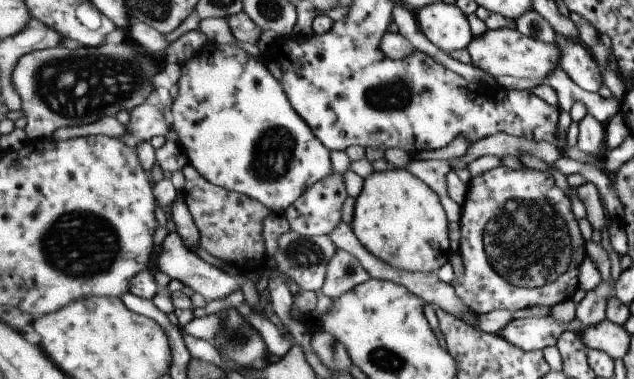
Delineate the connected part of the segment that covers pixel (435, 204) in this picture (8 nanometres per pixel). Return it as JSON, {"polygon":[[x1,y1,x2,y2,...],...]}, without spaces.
{"polygon":[[401,167,374,171,365,178,351,225,370,254,404,272,434,272,453,254,448,236,450,221,440,195]]}

